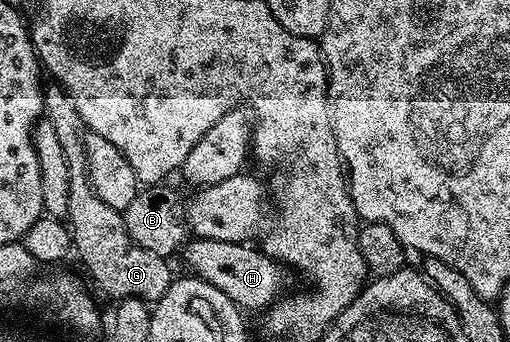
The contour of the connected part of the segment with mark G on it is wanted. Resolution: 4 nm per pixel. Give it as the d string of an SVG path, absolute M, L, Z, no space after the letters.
M48 86L44 89L44 116L52 123L58 139L62 142L62 150L66 150L66 162L70 170L70 206L66 223L72 229L72 246L74 249L75 259L80 259L84 263L86 271L92 275L97 286L101 288L108 296L113 296L113 301L119 302L128 298L138 298L145 302L155 302L160 300L166 290L170 290L174 279L174 273L168 269L169 261L158 254L150 254L150 250L142 250L126 234L126 226L121 209L114 206L106 206L88 181L88 167L86 166L86 154L84 153L84 137L86 129L82 118L78 114L78 106L74 106L74 98L66 94L64 89L59 86Z

